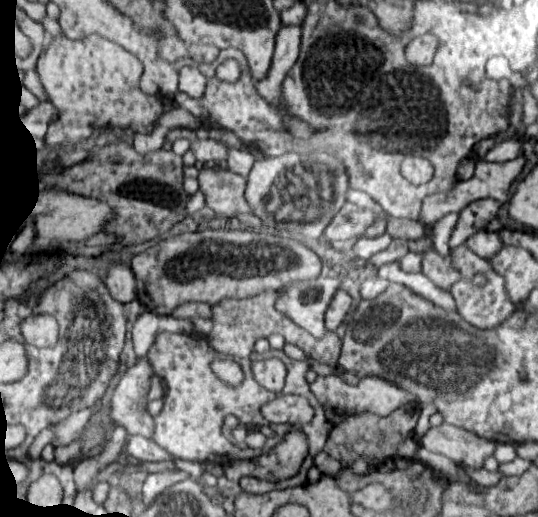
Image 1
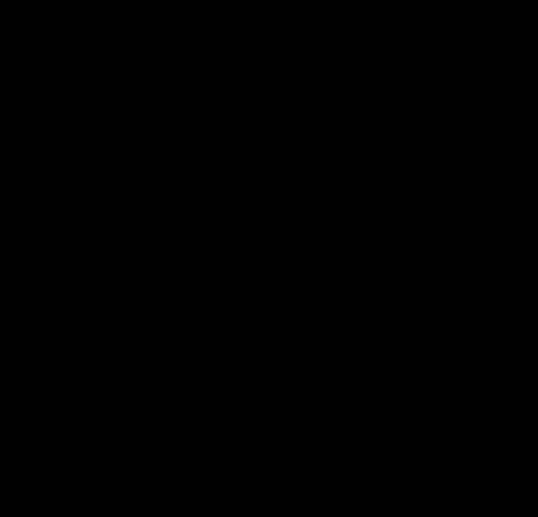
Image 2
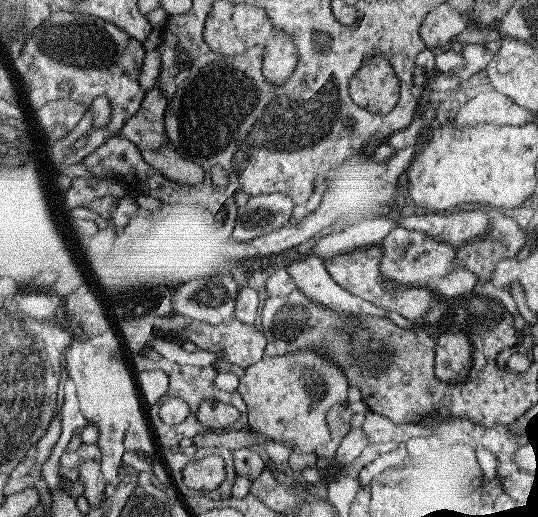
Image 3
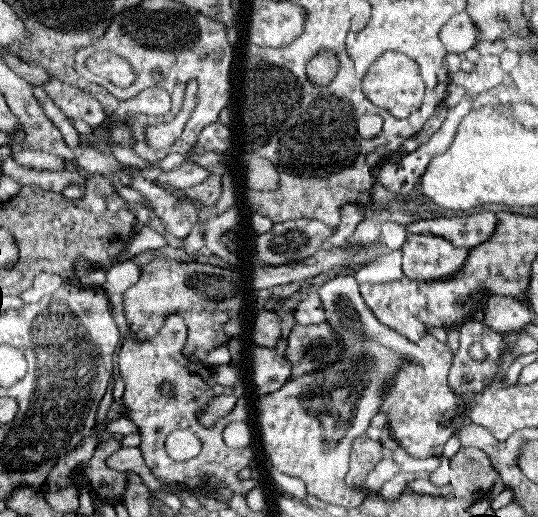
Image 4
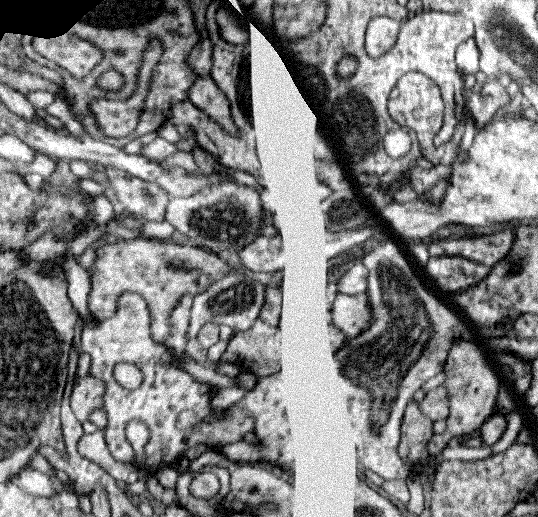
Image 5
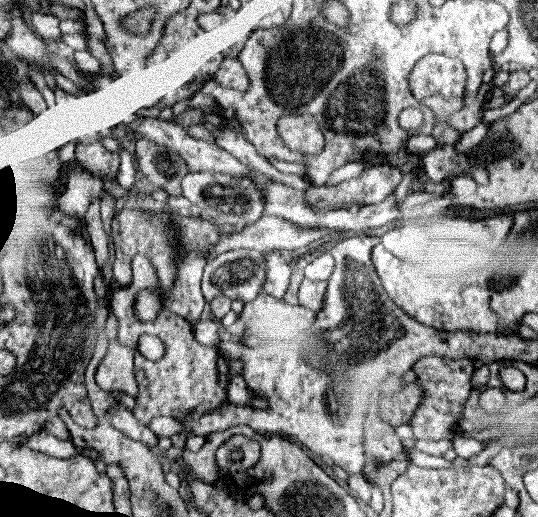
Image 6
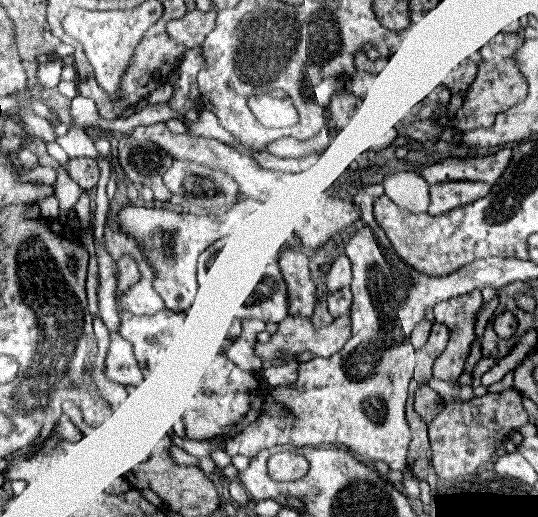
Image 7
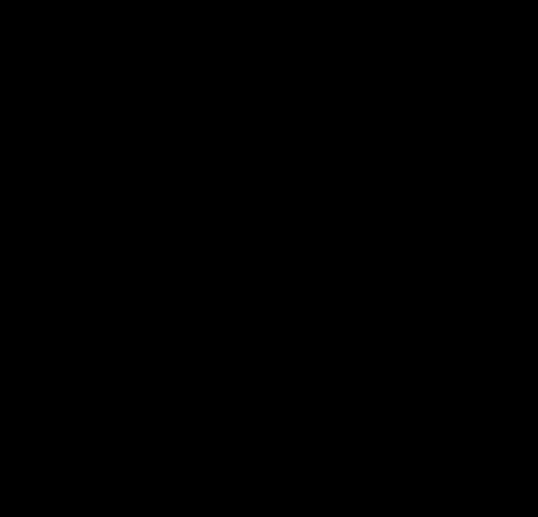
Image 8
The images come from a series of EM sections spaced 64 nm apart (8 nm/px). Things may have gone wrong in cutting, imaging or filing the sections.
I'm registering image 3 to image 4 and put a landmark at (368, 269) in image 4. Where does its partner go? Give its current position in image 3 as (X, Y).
(331, 240)

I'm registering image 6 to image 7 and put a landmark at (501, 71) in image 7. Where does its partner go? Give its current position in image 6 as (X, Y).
(503, 124)

